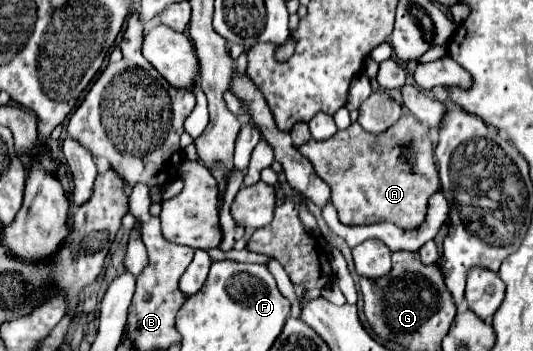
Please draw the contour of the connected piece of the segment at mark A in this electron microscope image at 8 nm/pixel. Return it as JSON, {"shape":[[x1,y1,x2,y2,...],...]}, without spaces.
{"shape":[[410,113,380,135,370,135,358,123,352,123,326,141,310,139,298,151,312,163,316,175,330,185,332,203,342,225,392,221,398,227,416,229,426,217,430,195,440,189,428,127]]}

